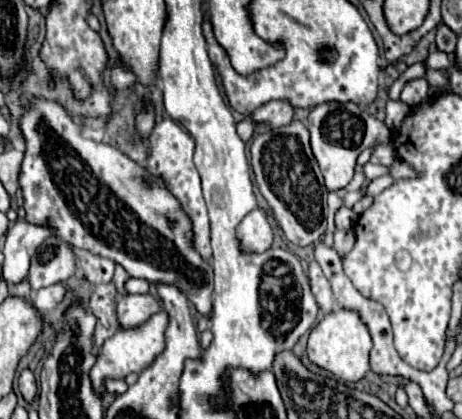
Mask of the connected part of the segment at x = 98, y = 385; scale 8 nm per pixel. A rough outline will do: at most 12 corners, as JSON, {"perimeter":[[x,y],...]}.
{"perimeter":[[168,314],[120,328],[90,370],[94,394],[104,380],[140,374],[166,348]]}

